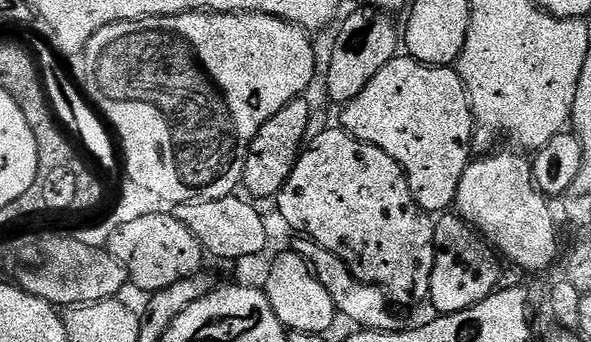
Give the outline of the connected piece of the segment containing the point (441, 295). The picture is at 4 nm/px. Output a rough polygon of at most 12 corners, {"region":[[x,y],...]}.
{"region":[[459,214],[435,221],[440,314],[501,287],[501,257]]}

